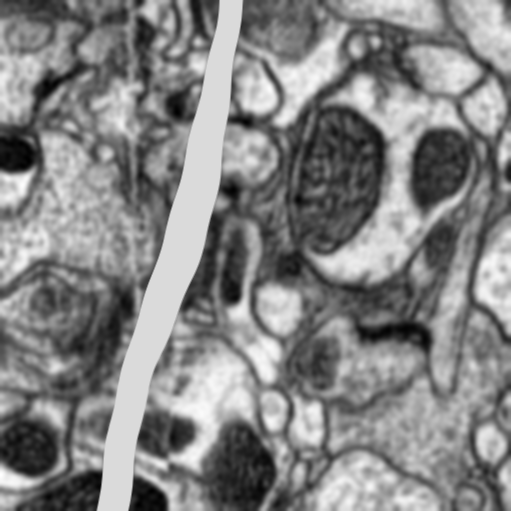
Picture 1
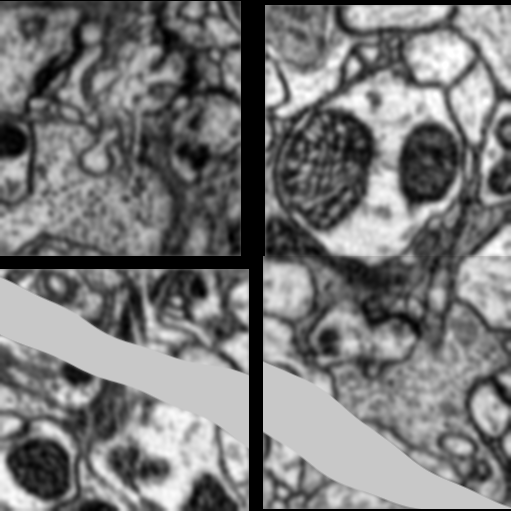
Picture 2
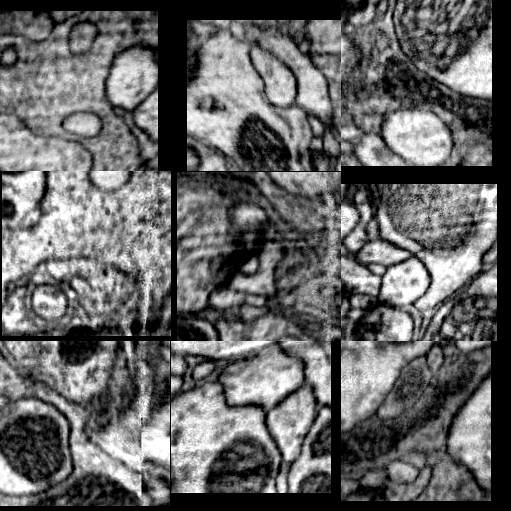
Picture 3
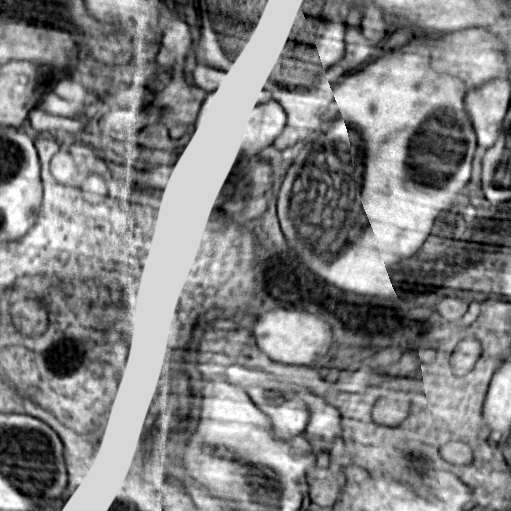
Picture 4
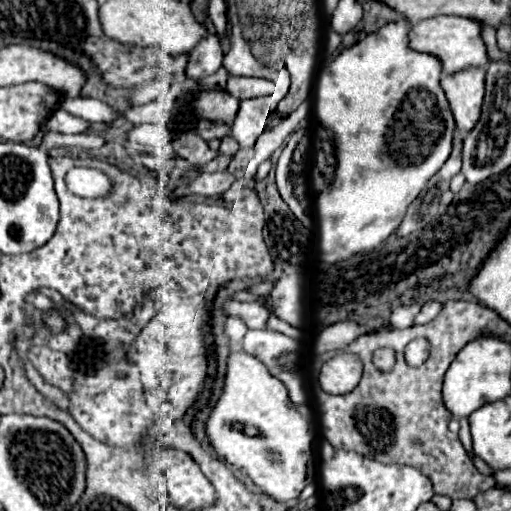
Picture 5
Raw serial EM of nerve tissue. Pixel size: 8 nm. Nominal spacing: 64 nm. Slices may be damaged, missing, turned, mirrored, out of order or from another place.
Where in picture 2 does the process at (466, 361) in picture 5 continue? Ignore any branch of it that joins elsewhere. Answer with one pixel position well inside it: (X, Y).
(491, 414)

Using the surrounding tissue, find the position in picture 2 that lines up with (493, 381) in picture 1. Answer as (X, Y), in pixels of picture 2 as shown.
(483, 364)

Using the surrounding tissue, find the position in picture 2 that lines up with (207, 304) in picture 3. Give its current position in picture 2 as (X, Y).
(24, 107)

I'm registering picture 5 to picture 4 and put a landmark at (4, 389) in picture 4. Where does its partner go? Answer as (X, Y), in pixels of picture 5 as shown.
(25, 391)

